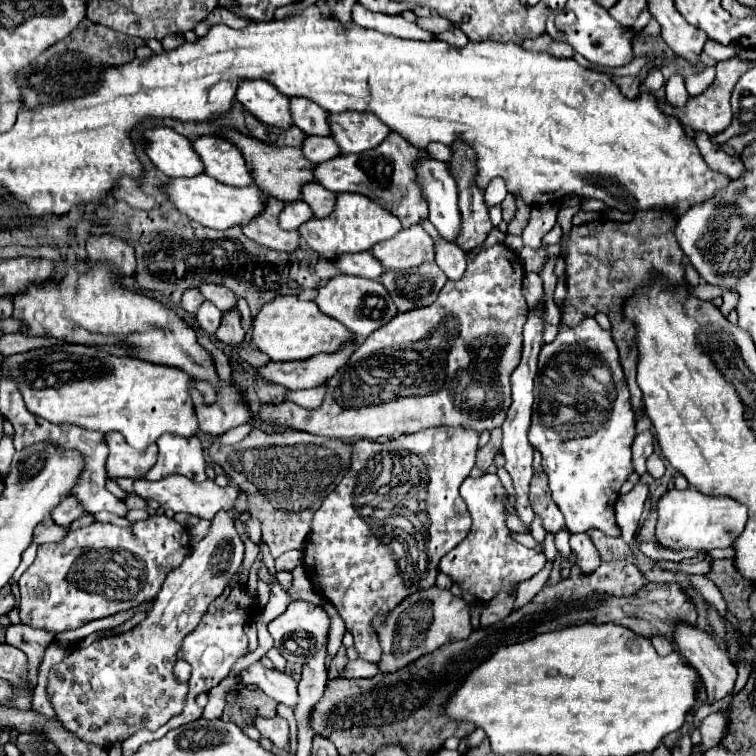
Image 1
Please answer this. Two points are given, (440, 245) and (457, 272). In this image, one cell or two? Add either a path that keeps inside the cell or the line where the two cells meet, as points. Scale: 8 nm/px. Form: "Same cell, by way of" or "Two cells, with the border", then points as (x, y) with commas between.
Same cell, by way of (455, 273)

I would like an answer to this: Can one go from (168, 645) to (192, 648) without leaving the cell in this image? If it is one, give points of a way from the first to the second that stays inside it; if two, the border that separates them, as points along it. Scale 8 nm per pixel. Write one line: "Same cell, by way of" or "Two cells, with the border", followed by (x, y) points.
Two cells, with the border (178, 660), (176, 654), (181, 648), (183, 639), (189, 633), (192, 633), (192, 630), (195, 630), (195, 627), (201, 622), (201, 617), (207, 612)

